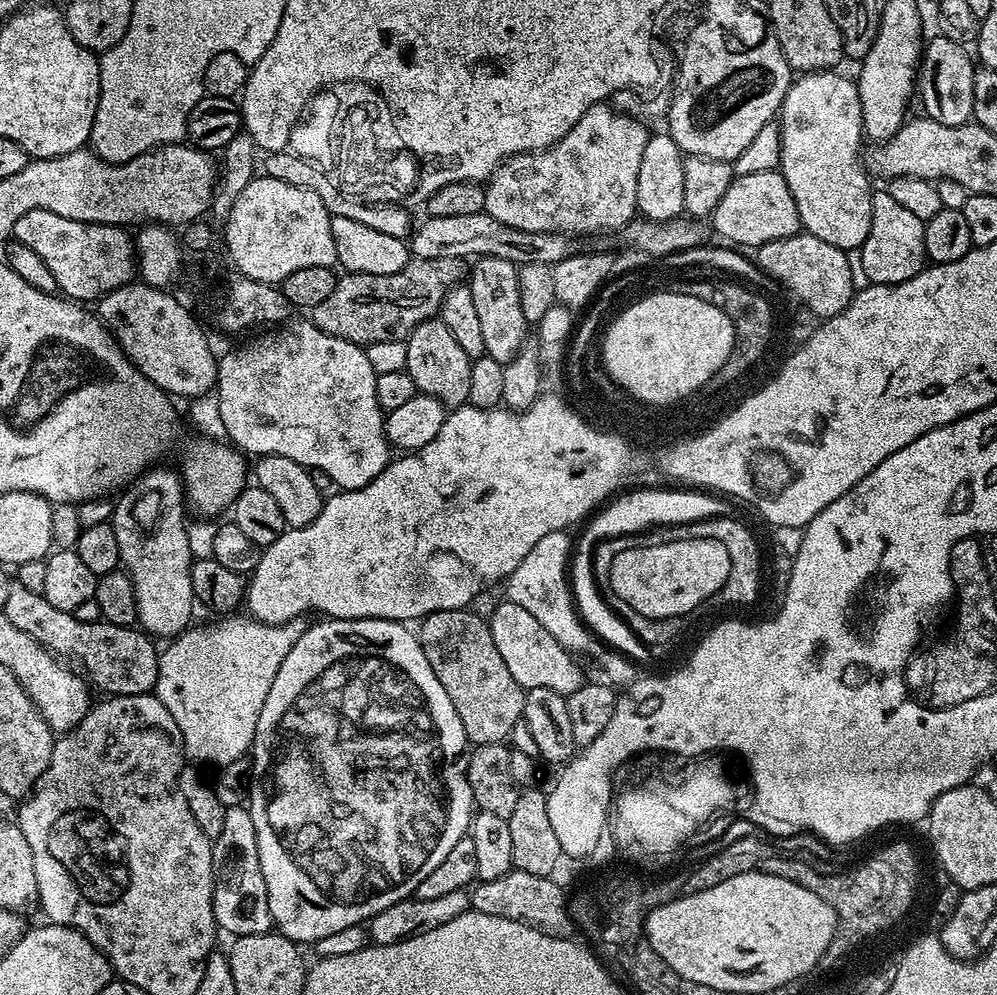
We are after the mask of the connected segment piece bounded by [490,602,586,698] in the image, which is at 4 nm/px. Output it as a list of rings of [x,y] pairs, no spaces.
[[[501,602],[490,615],[490,627],[494,634],[494,646],[498,646],[502,662],[506,662],[506,667],[510,669],[510,678],[514,678],[521,688],[545,688],[566,698],[585,684],[586,676],[576,661],[579,659],[562,647],[558,638],[553,638],[538,618],[522,610],[522,606]]]

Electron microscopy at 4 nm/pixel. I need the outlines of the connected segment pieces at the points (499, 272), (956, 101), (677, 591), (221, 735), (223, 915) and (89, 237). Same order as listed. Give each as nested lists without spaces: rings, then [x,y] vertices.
[[[482,256],[473,264],[476,265],[470,268],[470,287],[486,341],[486,355],[499,364],[509,364],[515,356],[520,355],[530,331],[528,319],[522,314],[520,273],[517,265],[506,262],[506,258]]]
[[[937,34],[929,44],[927,41],[922,48],[922,63],[918,69],[918,96],[924,99],[923,115],[934,122],[942,122],[942,126],[961,127],[969,123],[974,116],[977,71],[973,53],[965,45],[943,34]]]
[[[683,538],[660,546],[623,550],[610,565],[609,586],[628,608],[654,619],[687,617],[699,604],[722,590],[730,572],[730,556],[714,538]]]
[[[247,615],[244,616],[238,617],[237,620],[228,620],[232,618],[223,619],[226,621],[224,621],[222,624],[212,624],[209,626],[209,628],[196,628],[197,626],[189,627],[187,630],[181,632],[179,636],[175,637],[175,639],[173,639],[171,643],[169,643],[172,645],[170,645],[169,648],[165,650],[165,652],[163,649],[163,651],[159,653],[160,677],[157,678],[156,680],[154,695],[156,695],[159,698],[159,700],[164,703],[164,705],[166,706],[166,710],[170,710],[170,714],[174,718],[174,722],[178,722],[178,730],[180,731],[180,733],[182,734],[182,738],[184,739],[185,753],[187,753],[187,755],[191,757],[191,759],[193,756],[194,759],[201,760],[201,762],[196,761],[199,762],[201,765],[216,764],[215,766],[223,766],[225,764],[229,764],[230,762],[234,762],[235,760],[243,760],[245,759],[245,757],[249,755],[252,746],[252,739],[254,738],[254,734],[256,733],[256,727],[258,726],[258,714],[262,714],[262,702],[266,702],[266,694],[270,694],[270,686],[274,686],[274,678],[278,678],[278,670],[282,666],[282,662],[286,658],[286,654],[290,654],[290,650],[292,649],[294,644],[298,642],[300,636],[303,635],[306,629],[304,624],[300,625],[301,621],[299,619],[289,620],[288,623],[286,624],[264,624],[262,623],[261,620],[257,620],[255,618],[249,618]]]
[[[244,806],[226,808],[222,834],[212,841],[212,909],[217,929],[225,928],[229,937],[273,931],[266,878],[262,878],[262,862],[258,858],[258,834],[254,834],[251,811]]]
[[[30,210],[22,214],[22,218],[18,218],[12,228],[14,239],[22,242],[22,246],[30,246],[30,250],[34,250],[38,258],[42,258],[42,262],[54,276],[57,289],[73,302],[96,302],[107,292],[118,290],[123,284],[133,283],[138,272],[137,245],[133,237],[128,237],[124,232],[127,231],[123,227],[114,224],[87,224],[62,218],[62,214],[50,214],[50,210]]]

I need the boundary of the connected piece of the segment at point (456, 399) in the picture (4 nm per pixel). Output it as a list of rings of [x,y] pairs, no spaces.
[[[439,318],[423,321],[413,332],[409,332],[406,345],[405,369],[410,378],[414,378],[417,393],[438,398],[448,410],[468,404],[473,361],[466,354],[466,350],[458,346],[454,334],[446,330],[446,326]]]

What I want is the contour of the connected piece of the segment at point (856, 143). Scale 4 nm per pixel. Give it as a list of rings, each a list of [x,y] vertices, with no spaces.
[[[836,70],[806,72],[797,75],[788,87],[778,113],[782,125],[778,171],[790,186],[790,194],[794,194],[803,231],[814,238],[822,238],[822,242],[830,242],[830,246],[847,250],[859,248],[866,234],[870,234],[870,202],[874,188],[868,185],[870,176],[860,150],[864,127],[860,89],[855,79],[847,80],[838,73]]]

